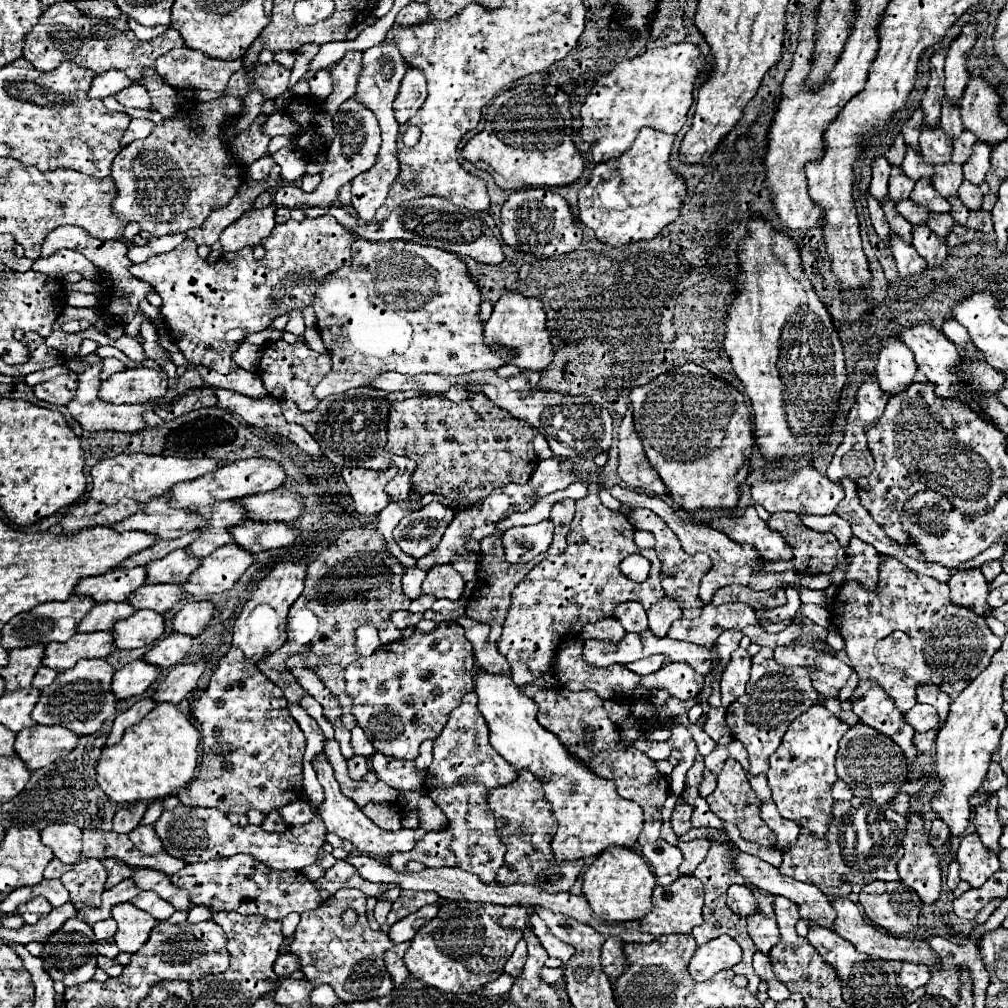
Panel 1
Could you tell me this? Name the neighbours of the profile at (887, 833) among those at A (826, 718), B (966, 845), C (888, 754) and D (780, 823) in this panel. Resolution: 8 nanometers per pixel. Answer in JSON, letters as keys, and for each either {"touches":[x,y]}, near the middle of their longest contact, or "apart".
{"A":{"touches":[827,826]},"B":"apart","C":{"touches":[881,805]},"D":{"touches":[795,840]}}

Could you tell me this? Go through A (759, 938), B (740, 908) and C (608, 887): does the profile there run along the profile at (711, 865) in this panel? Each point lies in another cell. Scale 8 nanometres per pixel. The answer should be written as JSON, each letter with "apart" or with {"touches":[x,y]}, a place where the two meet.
{"A":{"touches":[749,935]},"B":{"touches":[729,906]},"C":"apart"}

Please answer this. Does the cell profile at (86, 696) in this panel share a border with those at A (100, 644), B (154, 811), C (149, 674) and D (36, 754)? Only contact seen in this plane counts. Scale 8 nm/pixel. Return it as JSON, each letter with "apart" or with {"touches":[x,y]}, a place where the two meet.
{"A":{"touches":[82,659]},"B":"apart","C":{"touches":[110,687]},"D":{"touches":[59,725]}}

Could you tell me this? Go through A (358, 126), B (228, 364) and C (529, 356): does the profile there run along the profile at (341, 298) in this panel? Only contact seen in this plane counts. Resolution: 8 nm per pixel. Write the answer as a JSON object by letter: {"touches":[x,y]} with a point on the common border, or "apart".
{"A":"apart","B":{"touches":[335,270]},"C":{"touches":[508,348]}}

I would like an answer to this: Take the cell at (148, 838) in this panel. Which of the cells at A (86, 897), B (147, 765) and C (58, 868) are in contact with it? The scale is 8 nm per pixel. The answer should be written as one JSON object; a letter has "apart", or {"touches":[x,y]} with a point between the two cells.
{"A":"apart","B":"apart","C":"apart"}

